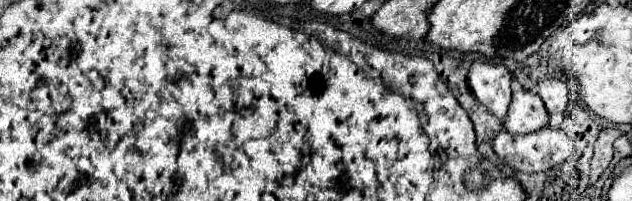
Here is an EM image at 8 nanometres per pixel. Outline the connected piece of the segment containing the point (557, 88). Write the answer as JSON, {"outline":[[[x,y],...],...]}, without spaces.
{"outline":[[[546,78],[538,82],[538,96],[544,100],[544,106],[550,114],[564,112],[568,106],[568,86],[558,78]]]}

